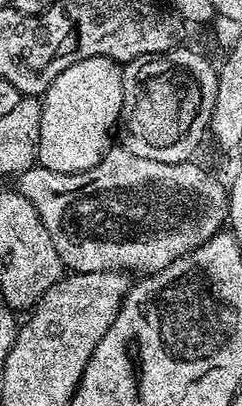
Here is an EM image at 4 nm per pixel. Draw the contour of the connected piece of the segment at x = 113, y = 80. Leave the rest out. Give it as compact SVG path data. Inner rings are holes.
M92 56L88 60L80 60L64 68L64 72L60 72L56 80L52 80L45 94L41 95L40 101L42 111L39 120L38 162L52 172L65 174L84 172L100 164L106 151L111 149L112 135L118 125L118 113L122 107L122 66L104 56Z

